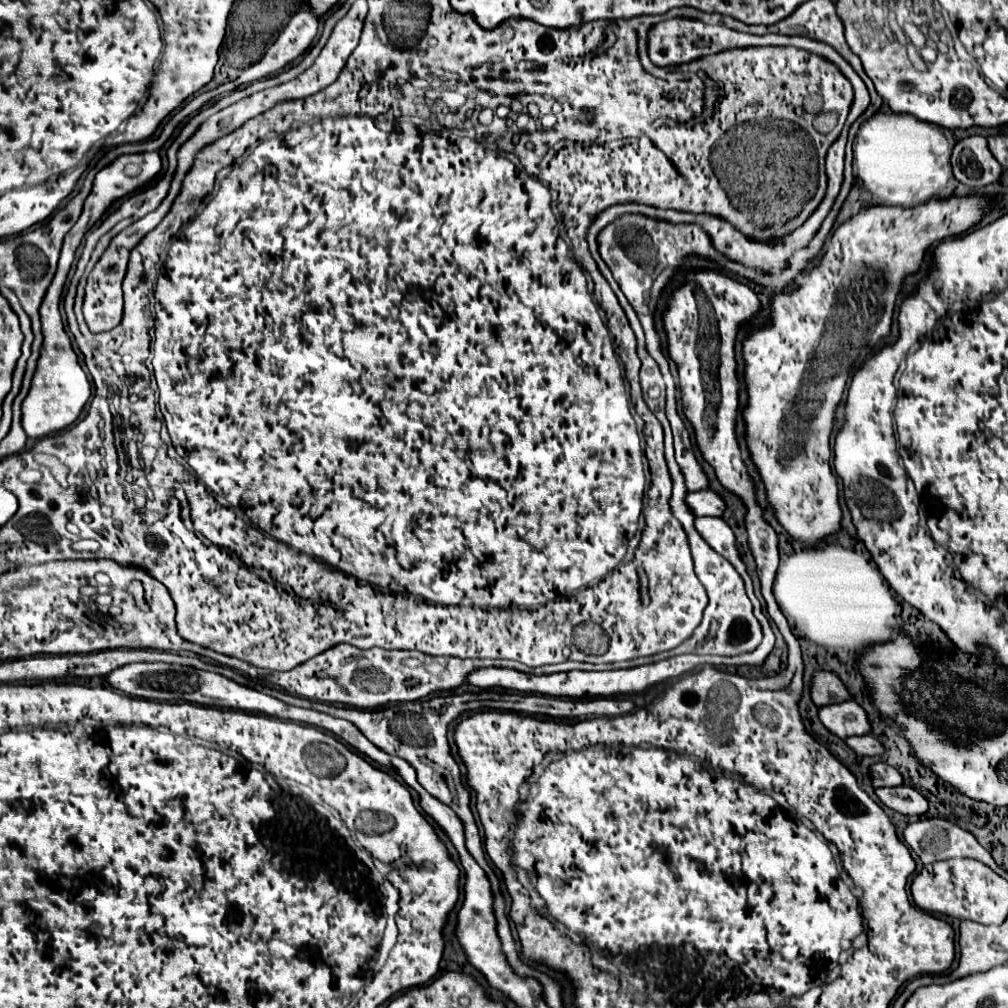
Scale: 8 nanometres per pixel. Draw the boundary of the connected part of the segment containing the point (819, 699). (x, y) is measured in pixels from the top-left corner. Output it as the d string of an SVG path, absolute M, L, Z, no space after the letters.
M817 670L811 678L811 700L815 706L827 706L849 700L849 692L845 690L843 682L825 670Z

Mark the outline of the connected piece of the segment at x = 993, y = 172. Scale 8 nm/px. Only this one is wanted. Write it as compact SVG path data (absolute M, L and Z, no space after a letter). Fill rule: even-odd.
M983 136L961 138L953 146L951 166L955 178L973 190L997 182L1003 170L989 152L987 140Z

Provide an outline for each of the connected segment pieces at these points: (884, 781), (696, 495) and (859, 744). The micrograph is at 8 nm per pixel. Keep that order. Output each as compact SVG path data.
M873 764L869 768L871 772L871 782L873 782L873 788L879 788L879 786L901 786L903 784L903 776L889 764Z
M713 490L689 492L687 504L691 504L691 510L695 512L695 516L721 516L725 510L723 498Z
M863 734L863 736L849 736L845 738L845 744L859 756L879 756L885 752L885 748L881 746L881 742L877 738L873 738L871 734Z

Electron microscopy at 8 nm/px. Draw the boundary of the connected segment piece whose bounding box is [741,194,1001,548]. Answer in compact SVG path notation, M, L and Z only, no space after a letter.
M967 194L967 196L951 196L951 198L935 198L935 200L929 200L929 204L919 204L915 208L895 208L895 206L867 206L867 208L861 208L859 214L851 216L847 222L843 222L835 234L831 236L827 248L825 248L825 254L823 258L819 260L819 264L799 280L799 286L791 292L783 290L783 292L777 292L771 296L769 300L769 320L761 326L755 326L755 328L749 328L745 340L743 340L743 360L745 360L745 370L743 370L743 382L745 382L745 388L747 388L747 406L741 410L741 416L743 416L743 422L745 422L745 442L747 442L747 450L749 450L749 456L751 456L751 462L753 466L757 468L759 476L761 476L761 482L765 486L765 494L767 494L767 506L773 510L777 522L783 526L783 530L795 540L795 542L801 542L805 548L815 548L819 546L827 536L839 532L841 528L841 518L843 518L843 512L841 512L841 506L839 506L839 486L837 486L837 478L831 474L831 466L829 466L829 436L833 432L833 426L835 426L835 410L837 410L837 404L841 402L843 398L843 392L845 392L845 386L847 386L847 380L849 376L861 368L861 364L865 362L865 358L871 354L871 350L879 344L881 338L889 336L891 332L891 324L893 324L893 312L895 312L895 302L897 302L897 296L905 284L905 278L911 276L911 274L917 274L923 260L925 260L925 254L927 250L941 242L941 240L947 240L947 238L953 238L957 234L963 234L975 226L981 224L981 220L1001 202L1001 196L989 196L989 194Z

